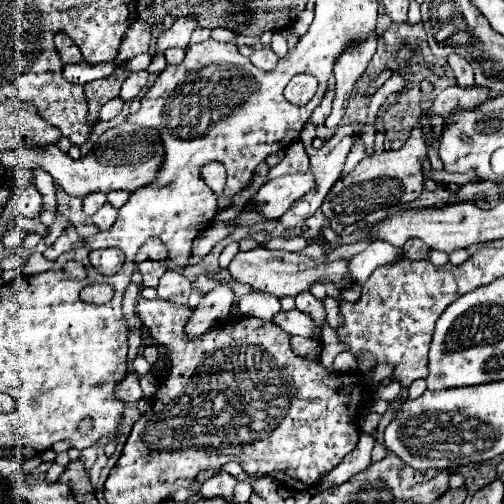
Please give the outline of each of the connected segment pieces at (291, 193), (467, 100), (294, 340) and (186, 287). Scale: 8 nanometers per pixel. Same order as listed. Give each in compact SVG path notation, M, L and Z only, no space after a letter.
M308 168L308 172L296 172L290 176L274 178L256 192L254 196L256 210L268 220L276 220L314 186L316 186L316 178L312 168Z
M450 86L434 98L434 104L428 114L431 118L442 116L442 120L446 122L450 118L450 112L456 112L458 108L474 108L478 104L484 104L486 100L490 100L490 88Z
M290 336L290 346L302 358L308 358L308 360L318 360L320 358L320 352L318 352L320 346L314 340L306 340L302 336Z
M166 272L158 284L158 296L174 304L186 304L190 290L190 280L180 272Z

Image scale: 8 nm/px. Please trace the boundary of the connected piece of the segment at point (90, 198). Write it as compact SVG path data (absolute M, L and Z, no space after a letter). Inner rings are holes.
M92 192L84 198L84 214L92 216L102 204L106 202L106 194L104 192Z

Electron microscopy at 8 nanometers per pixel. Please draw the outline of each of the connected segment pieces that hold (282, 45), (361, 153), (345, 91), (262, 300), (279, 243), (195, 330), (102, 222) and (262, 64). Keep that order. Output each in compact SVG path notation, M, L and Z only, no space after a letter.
M274 32L270 46L272 46L272 50L274 50L280 58L284 58L286 52L288 52L288 38L284 36L284 32Z
M355 142L351 151L349 152L343 171L340 177L352 171L355 166L365 157L365 147L362 143Z
M370 36L366 42L350 46L342 52L342 56L336 60L334 66L334 78L336 78L336 96L332 102L332 114L326 120L326 128L338 128L338 124L344 118L344 112L348 108L348 98L352 96L354 82L362 76L368 62L372 60L376 52L376 36Z
M250 292L238 300L238 310L244 316L254 316L264 322L272 322L280 312L280 300L266 292Z
M276 236L264 242L270 250L290 250L290 252L302 252L308 246L308 240L304 236Z
M218 284L212 292L208 292L202 302L196 306L192 318L186 324L186 334L190 338L204 334L208 328L224 322L234 304L232 284Z
M106 202L106 204L92 216L92 222L94 222L100 230L110 228L110 226L114 224L114 220L116 220L116 208L114 208L110 202Z
M266 46L266 48L254 50L254 54L250 56L250 62L252 62L256 68L272 70L272 68L276 68L276 64L278 64L278 56Z

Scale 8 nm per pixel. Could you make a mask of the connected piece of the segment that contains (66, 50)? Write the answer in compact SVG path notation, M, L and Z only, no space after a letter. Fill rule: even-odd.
M56 34L54 36L54 42L56 42L56 50L58 50L58 56L60 56L60 60L64 62L64 64L72 64L72 62L84 62L84 58L82 58L82 54L80 54L80 50L72 44L72 40L66 36L66 34Z

